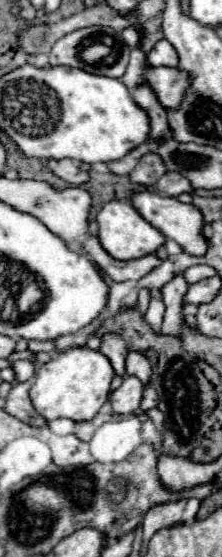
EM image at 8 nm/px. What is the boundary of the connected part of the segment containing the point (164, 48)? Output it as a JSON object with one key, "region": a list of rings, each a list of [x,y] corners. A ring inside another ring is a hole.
{"region":[[[162,39],[148,53],[148,61],[152,67],[162,67],[162,65],[164,67],[176,67],[178,65],[178,53],[166,39]]]}

